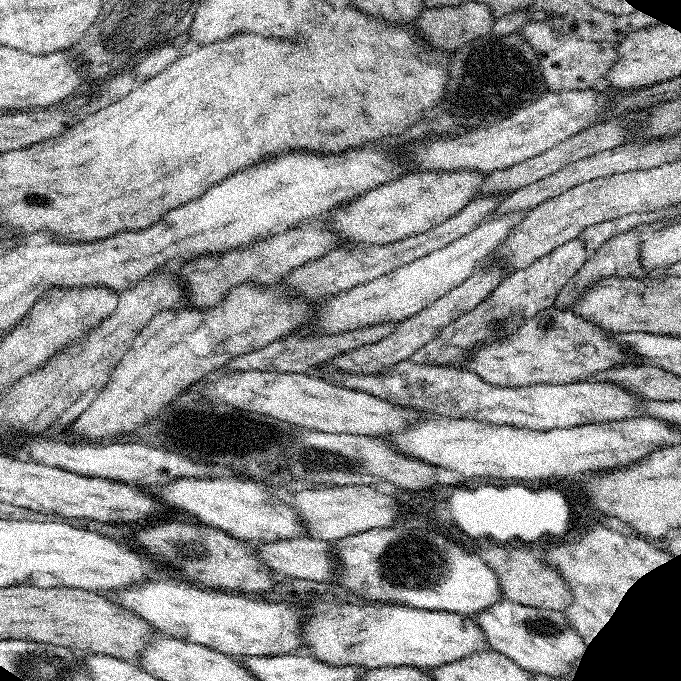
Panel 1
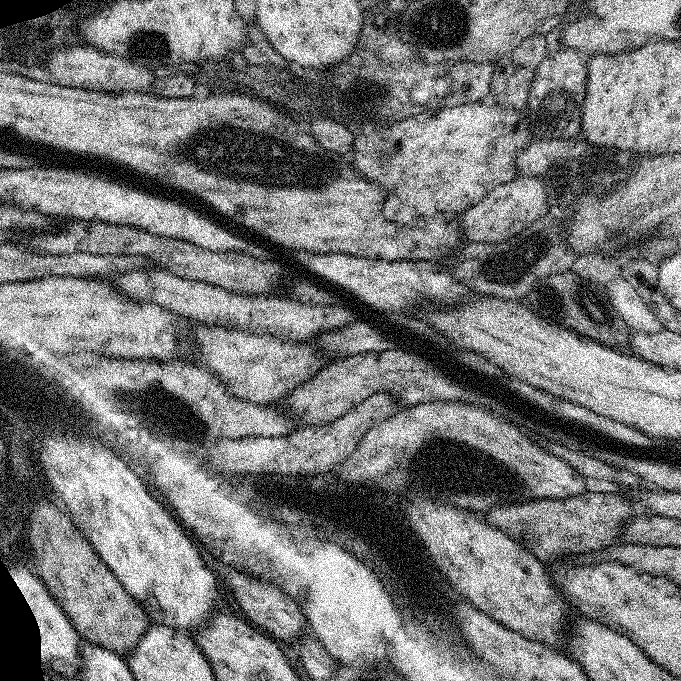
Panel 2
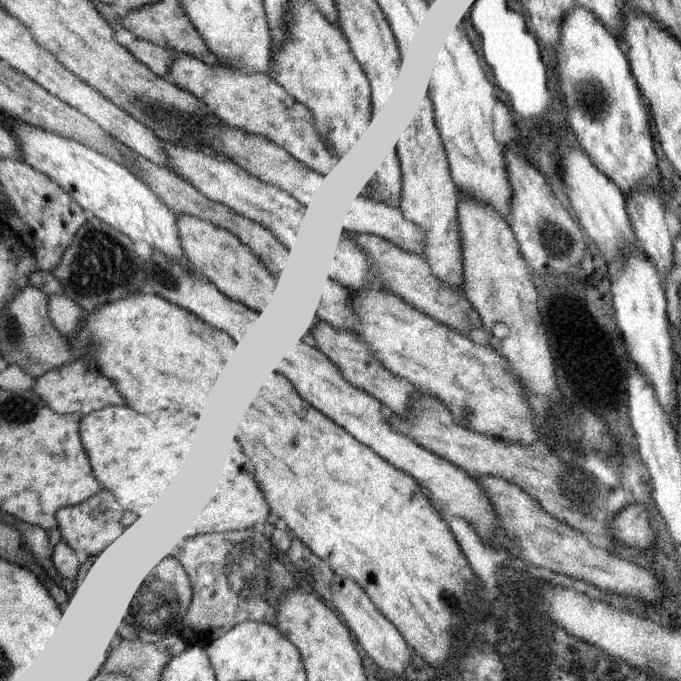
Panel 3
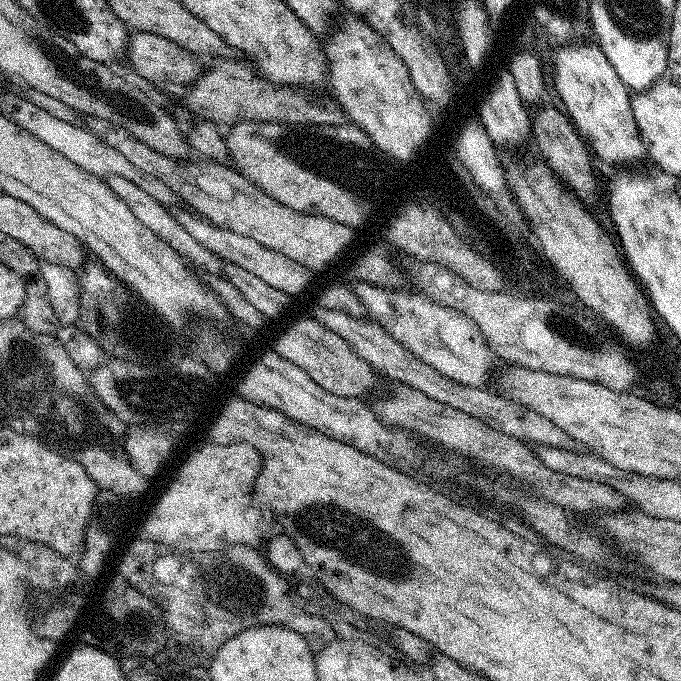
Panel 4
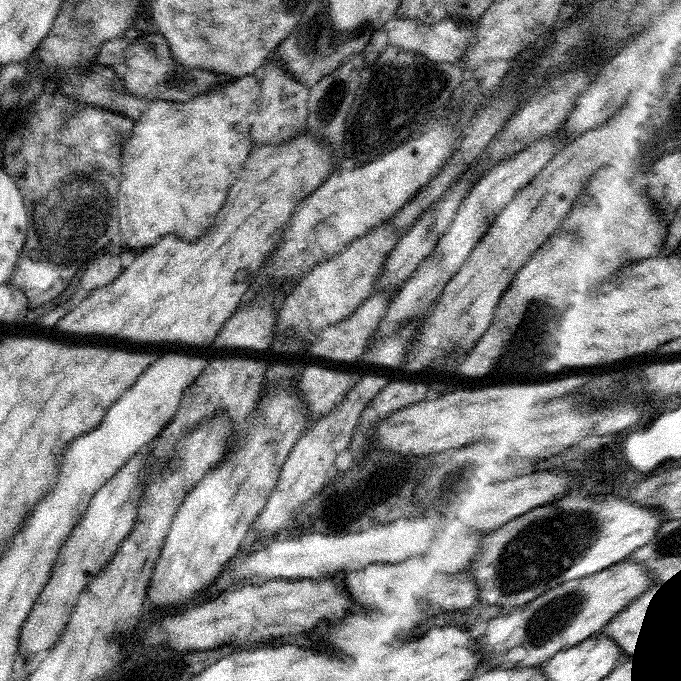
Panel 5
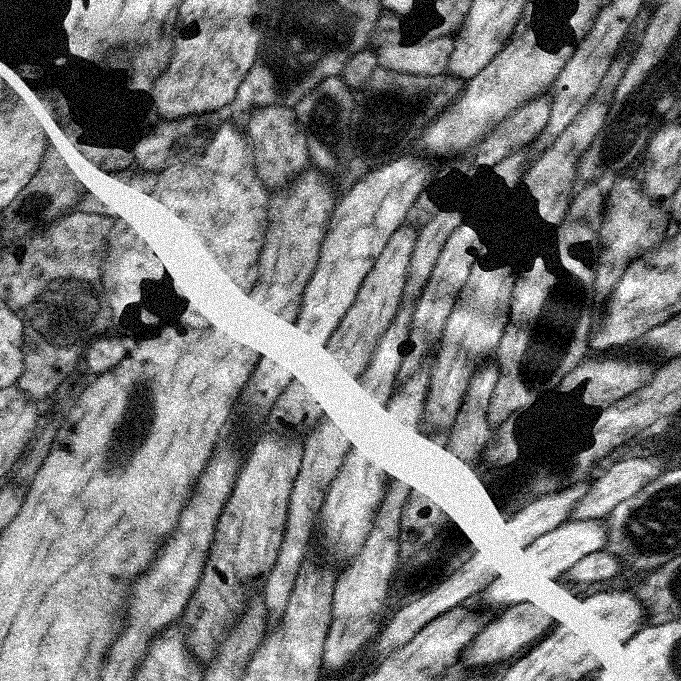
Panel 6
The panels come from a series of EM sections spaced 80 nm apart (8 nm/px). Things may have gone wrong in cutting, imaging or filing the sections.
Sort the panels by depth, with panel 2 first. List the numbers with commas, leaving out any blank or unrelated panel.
2, 4, 6, 5, 1, 3

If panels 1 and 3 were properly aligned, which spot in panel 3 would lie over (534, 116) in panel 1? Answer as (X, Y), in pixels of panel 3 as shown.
(114, 212)

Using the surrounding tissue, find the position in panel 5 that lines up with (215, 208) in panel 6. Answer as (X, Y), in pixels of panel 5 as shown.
(196, 158)

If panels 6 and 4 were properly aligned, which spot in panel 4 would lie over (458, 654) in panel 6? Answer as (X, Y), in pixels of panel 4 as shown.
(594, 228)

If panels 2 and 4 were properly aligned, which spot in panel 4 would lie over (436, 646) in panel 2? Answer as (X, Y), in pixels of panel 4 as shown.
(449, 50)

